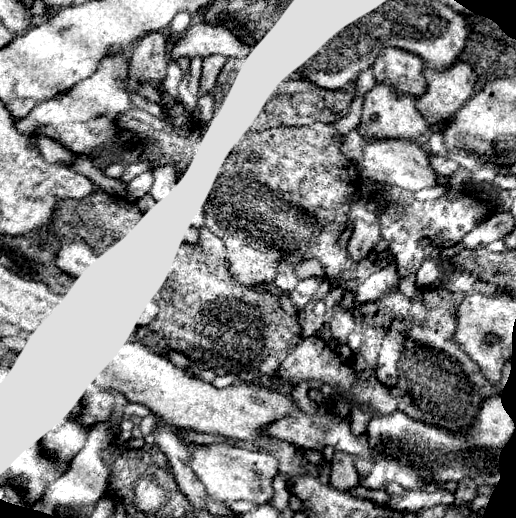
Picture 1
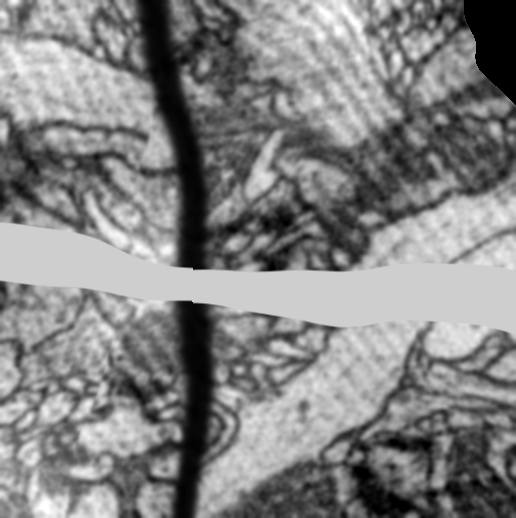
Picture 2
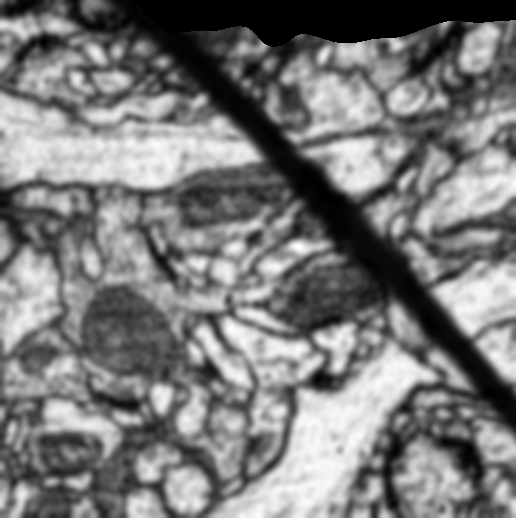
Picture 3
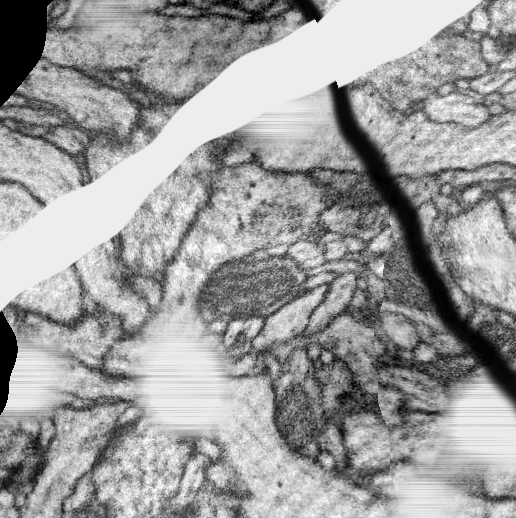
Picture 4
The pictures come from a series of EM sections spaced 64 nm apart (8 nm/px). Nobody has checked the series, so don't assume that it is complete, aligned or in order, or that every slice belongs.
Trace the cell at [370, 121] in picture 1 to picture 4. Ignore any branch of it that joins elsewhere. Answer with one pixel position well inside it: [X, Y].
[429, 399]

